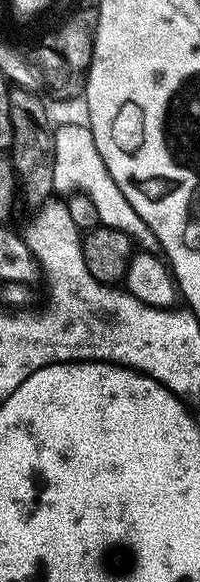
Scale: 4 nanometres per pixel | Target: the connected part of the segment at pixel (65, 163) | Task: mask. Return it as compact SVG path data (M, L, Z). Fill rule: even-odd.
M81 121L70 122L67 126L57 127L54 130L54 167L52 168L52 184L54 185L54 194L60 196L69 196L71 194L83 194L96 204L98 221L101 225L111 226L120 232L127 234L134 226L148 230L146 232L146 248L158 246L156 236L144 220L140 220L136 208L128 204L128 196L120 192L116 180L108 172L104 160L100 160L100 152L96 152L96 140L92 140L92 132L89 125Z

